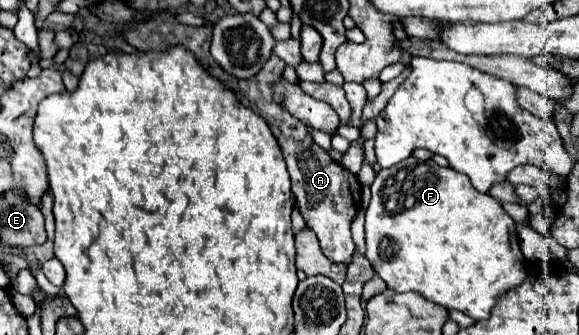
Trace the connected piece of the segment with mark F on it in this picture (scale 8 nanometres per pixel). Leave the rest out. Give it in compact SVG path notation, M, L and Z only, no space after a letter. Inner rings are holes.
M408 157L394 167L382 169L370 189L372 201L366 209L366 257L390 289L398 293L418 291L446 309L458 309L472 319L488 319L498 297L528 277L514 219L492 195L476 191L464 173L452 171L452 167L440 167L432 159L418 161L416 157Z

